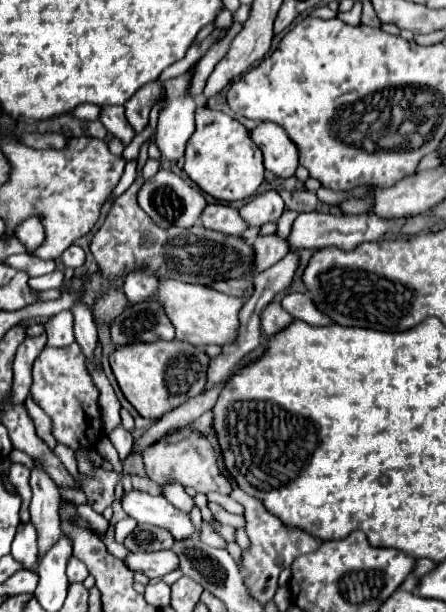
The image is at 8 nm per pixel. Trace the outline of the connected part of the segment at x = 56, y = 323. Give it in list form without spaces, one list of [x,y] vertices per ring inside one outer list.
[[[59,312],[45,326],[47,326],[47,346],[65,348],[65,346],[75,342],[73,314],[71,312]]]

